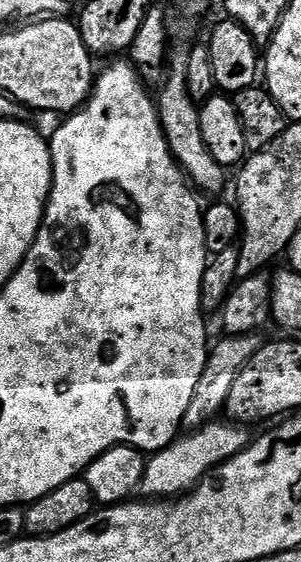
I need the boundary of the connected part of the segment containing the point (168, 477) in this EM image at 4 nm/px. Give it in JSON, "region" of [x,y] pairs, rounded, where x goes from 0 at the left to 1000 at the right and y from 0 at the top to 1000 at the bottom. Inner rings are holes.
{"region":[[[694,751],[674,762],[654,762],[601,774],[571,785],[558,795],[532,804],[495,810],[478,827],[478,859],[472,875],[492,886],[595,886],[638,874],[708,833],[748,826],[767,811],[787,811],[804,799],[821,797],[831,788],[831,776],[821,776],[807,760],[771,751]]]}

